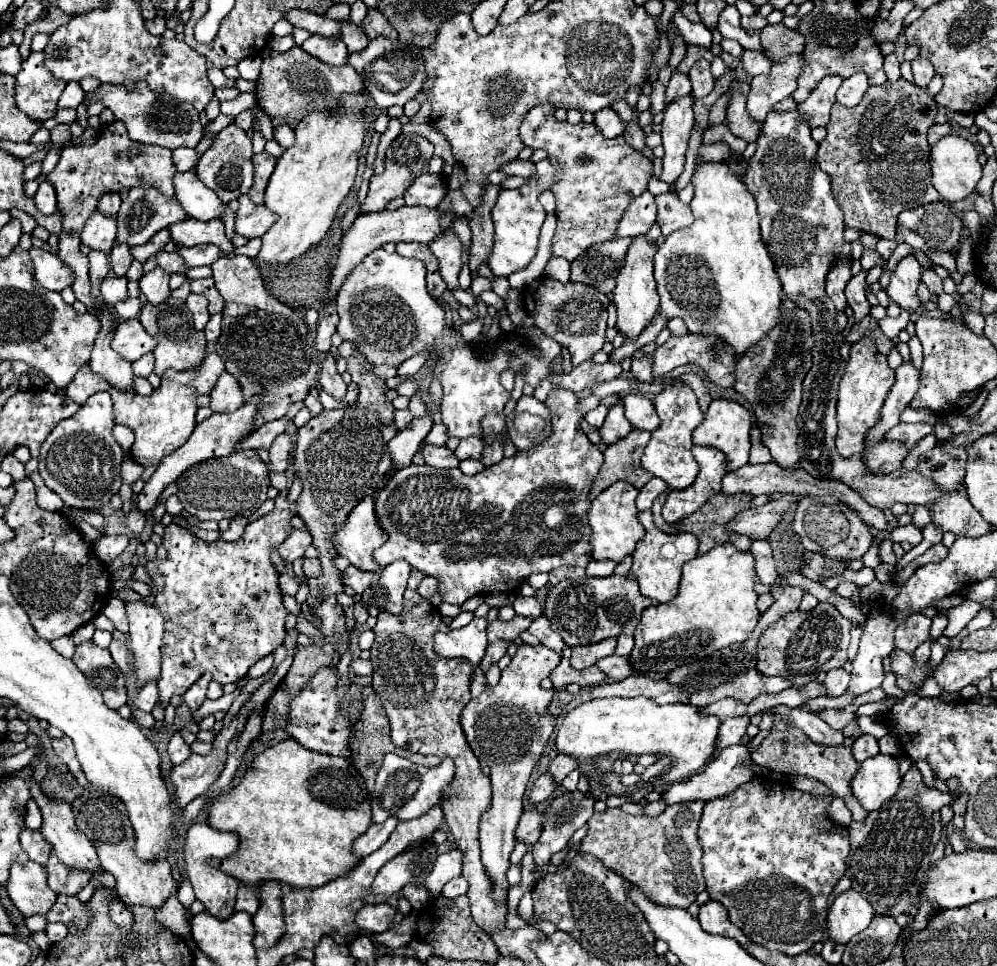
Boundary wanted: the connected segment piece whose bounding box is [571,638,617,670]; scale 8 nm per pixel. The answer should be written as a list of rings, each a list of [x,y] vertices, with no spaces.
[[[607,638],[607,640],[603,640],[603,642],[591,644],[591,646],[573,648],[571,666],[573,666],[575,670],[589,668],[589,666],[593,666],[599,658],[605,658],[605,656],[615,654],[615,648],[617,648],[617,638]]]

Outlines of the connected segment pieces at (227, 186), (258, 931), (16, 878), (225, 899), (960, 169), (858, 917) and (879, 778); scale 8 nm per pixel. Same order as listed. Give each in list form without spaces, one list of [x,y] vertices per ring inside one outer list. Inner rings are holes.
[[[229,124],[227,128],[223,128],[213,144],[205,150],[205,154],[201,154],[199,162],[197,162],[197,176],[199,180],[209,186],[211,190],[217,192],[217,196],[223,202],[231,202],[235,198],[239,198],[241,194],[247,194],[249,188],[253,186],[253,162],[251,162],[251,140],[249,136],[237,126],[237,124]]]
[[[269,881],[257,888],[259,894],[259,910],[253,916],[255,924],[255,948],[269,948],[285,934],[283,910],[281,910],[281,885],[277,881]]]
[[[31,860],[25,864],[11,864],[7,894],[25,918],[33,914],[47,914],[57,898],[57,894],[47,886],[47,868]]]
[[[197,822],[197,824],[189,826],[189,830],[187,830],[187,838],[185,838],[187,876],[193,884],[195,898],[201,900],[205,904],[205,910],[217,918],[227,918],[233,912],[235,894],[237,894],[237,886],[239,886],[237,878],[233,878],[217,868],[217,862],[231,856],[237,850],[238,845],[239,836],[235,832],[219,832],[205,822]],[[219,840],[225,840],[225,842],[219,842]]]
[[[947,134],[931,148],[931,172],[933,172],[931,180],[933,180],[935,190],[943,196],[945,202],[955,204],[967,198],[975,190],[975,184],[981,178],[981,164],[977,156],[979,156],[977,148],[969,140],[955,134]]]
[[[849,890],[839,894],[827,916],[829,940],[845,944],[855,934],[863,932],[863,928],[869,926],[873,916],[875,912],[871,910],[871,904],[859,892]]]
[[[877,754],[859,766],[859,772],[851,780],[851,792],[859,804],[871,812],[889,800],[897,792],[899,784],[901,776],[895,758]]]

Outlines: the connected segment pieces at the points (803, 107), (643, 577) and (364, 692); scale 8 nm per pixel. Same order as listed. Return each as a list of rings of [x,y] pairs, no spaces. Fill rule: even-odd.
[[[827,76],[811,92],[811,96],[797,106],[801,118],[807,120],[807,124],[811,128],[827,126],[829,112],[831,112],[831,106],[835,102],[835,94],[837,94],[839,86],[841,86],[841,78],[839,76]]]
[[[651,510],[639,512],[639,522],[645,528],[645,538],[639,542],[639,546],[633,552],[631,572],[633,572],[635,580],[639,582],[641,592],[647,598],[653,598],[657,602],[669,602],[677,594],[677,584],[679,584],[679,578],[681,578],[681,566],[687,560],[697,556],[699,540],[689,532],[683,532],[683,534],[665,534],[665,532],[661,532],[653,524]]]
[[[359,686],[359,690],[361,690],[361,712],[359,712],[359,716],[357,716],[355,724],[353,724],[353,734],[349,738],[349,750],[353,750],[351,752],[351,764],[365,778],[365,784],[367,784],[367,790],[369,792],[373,792],[373,782],[375,782],[375,776],[377,776],[381,758],[387,752],[397,752],[397,754],[409,758],[411,762],[423,764],[423,766],[429,766],[429,768],[433,768],[433,766],[437,766],[441,762],[441,758],[437,758],[437,756],[419,756],[419,754],[413,754],[413,752],[407,752],[407,750],[397,748],[391,742],[391,738],[389,738],[389,720],[387,720],[385,710],[383,710],[383,706],[379,702],[379,696],[375,694],[375,690],[371,686]]]

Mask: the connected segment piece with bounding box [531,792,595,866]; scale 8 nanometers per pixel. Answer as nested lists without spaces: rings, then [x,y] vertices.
[[[565,792],[551,800],[551,804],[543,810],[545,820],[541,838],[531,850],[537,866],[547,864],[553,854],[567,846],[573,832],[591,818],[593,804],[595,798],[585,796],[583,792]]]

